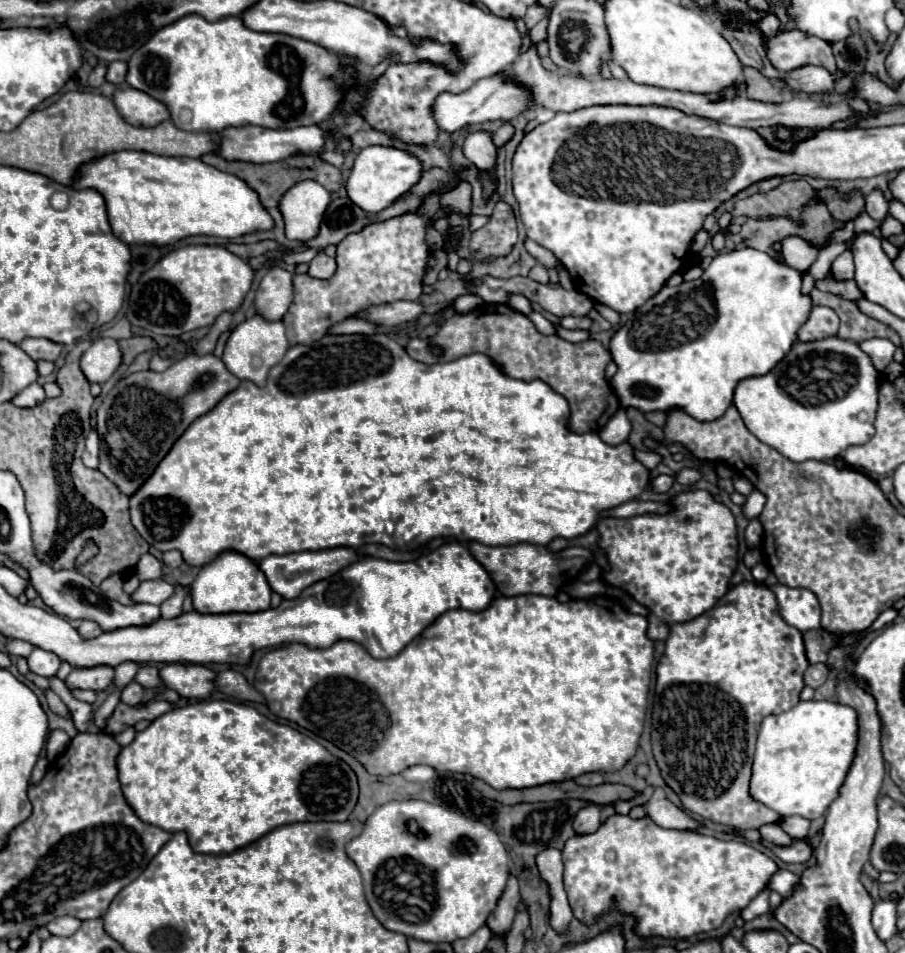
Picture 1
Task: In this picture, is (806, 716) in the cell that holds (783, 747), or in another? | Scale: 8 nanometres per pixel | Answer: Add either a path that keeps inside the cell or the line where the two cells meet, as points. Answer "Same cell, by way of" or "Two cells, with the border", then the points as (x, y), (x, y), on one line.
Same cell, by way of (792, 732)

